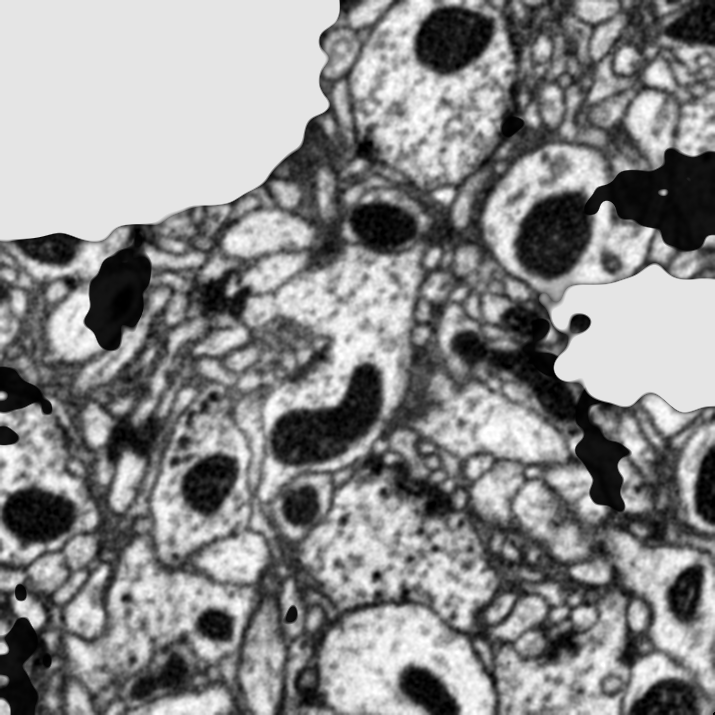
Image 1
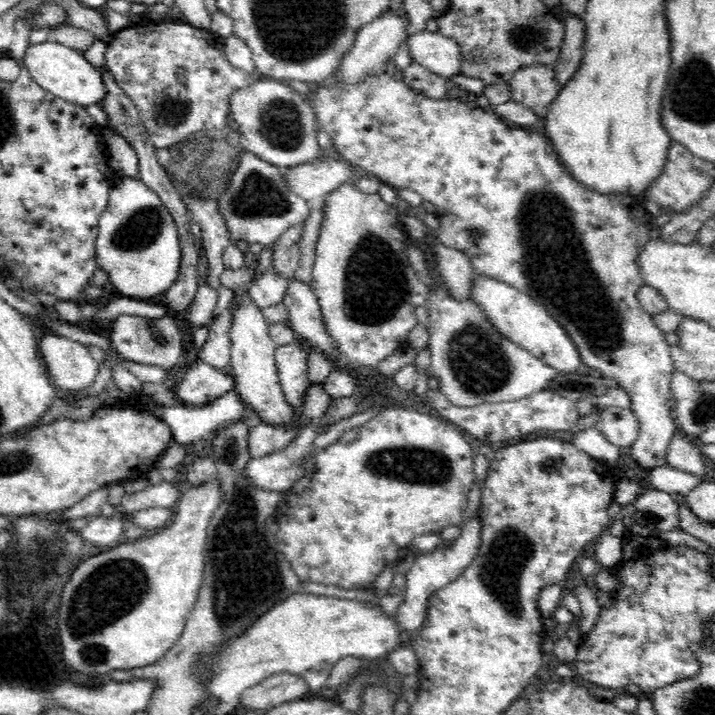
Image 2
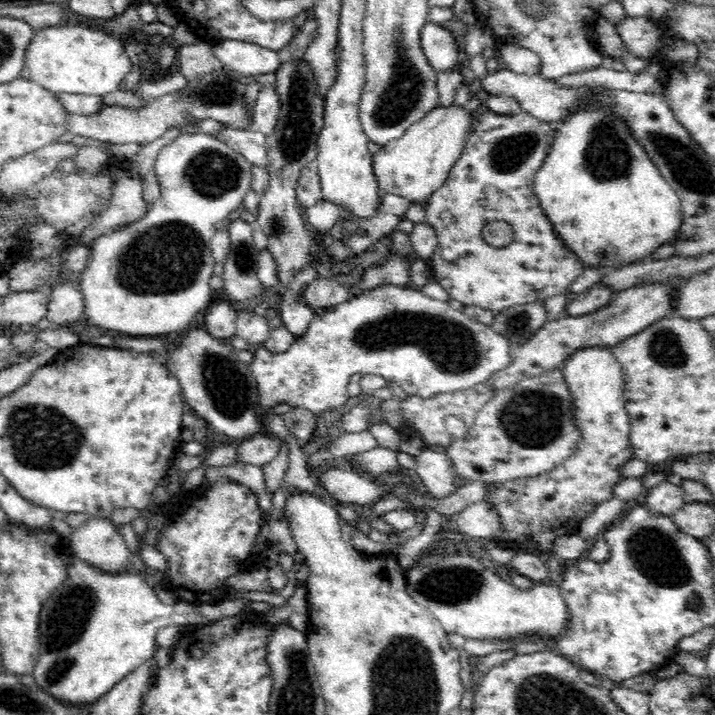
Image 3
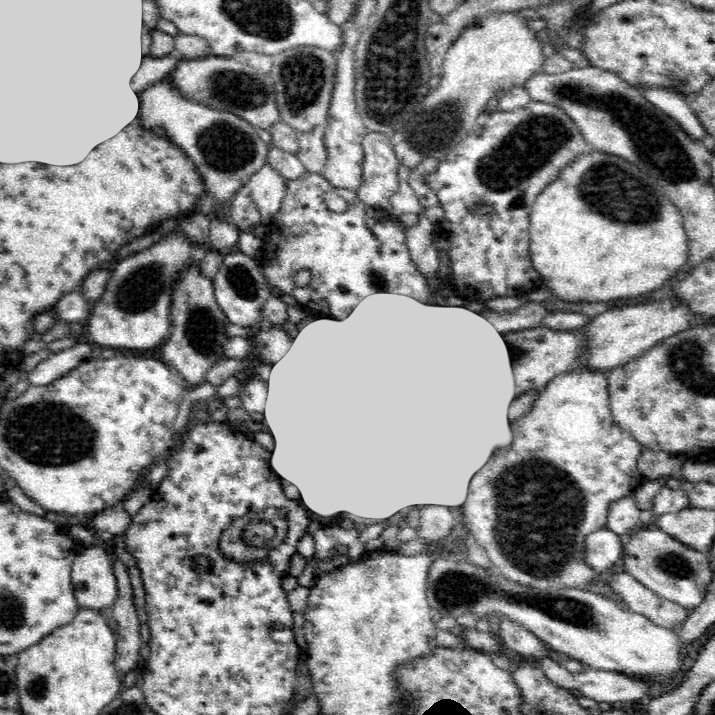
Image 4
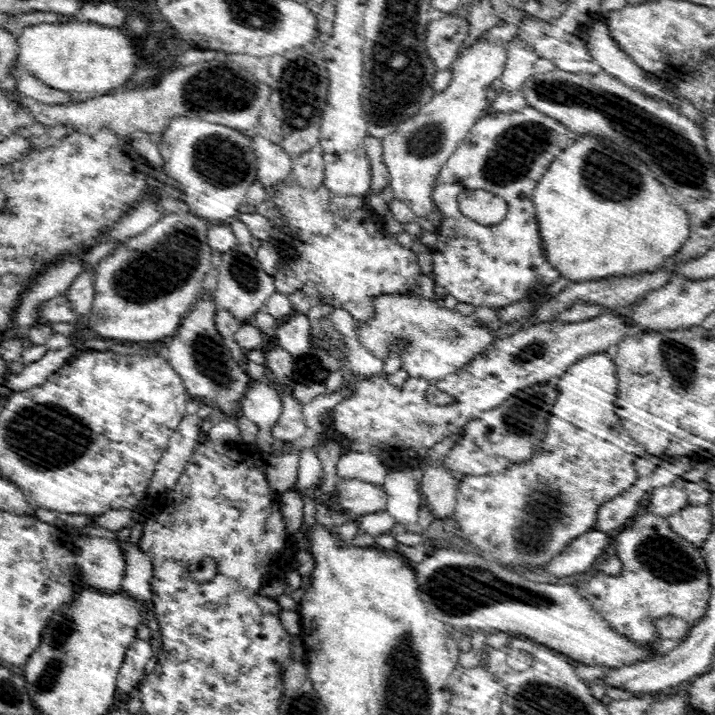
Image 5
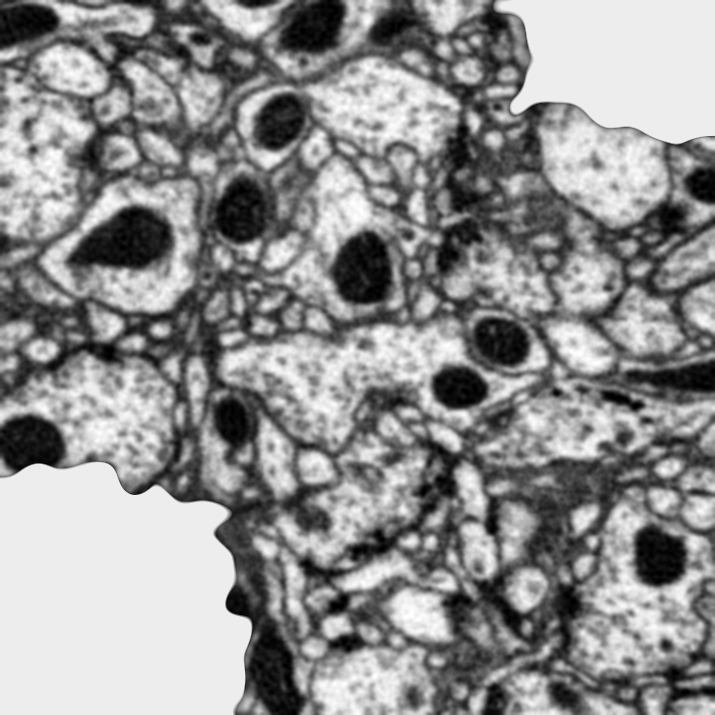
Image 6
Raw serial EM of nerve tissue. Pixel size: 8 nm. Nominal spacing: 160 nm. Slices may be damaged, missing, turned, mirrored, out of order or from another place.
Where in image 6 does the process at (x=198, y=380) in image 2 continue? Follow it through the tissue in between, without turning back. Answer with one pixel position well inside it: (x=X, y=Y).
(x=313, y=385)

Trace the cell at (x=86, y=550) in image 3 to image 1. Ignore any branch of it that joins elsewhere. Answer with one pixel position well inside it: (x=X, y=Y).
(x=335, y=54)

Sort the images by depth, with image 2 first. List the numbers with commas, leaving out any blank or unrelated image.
2, 6, 1, 3, 5, 4

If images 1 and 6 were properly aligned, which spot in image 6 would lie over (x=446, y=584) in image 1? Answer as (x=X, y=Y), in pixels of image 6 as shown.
(x=508, y=166)

